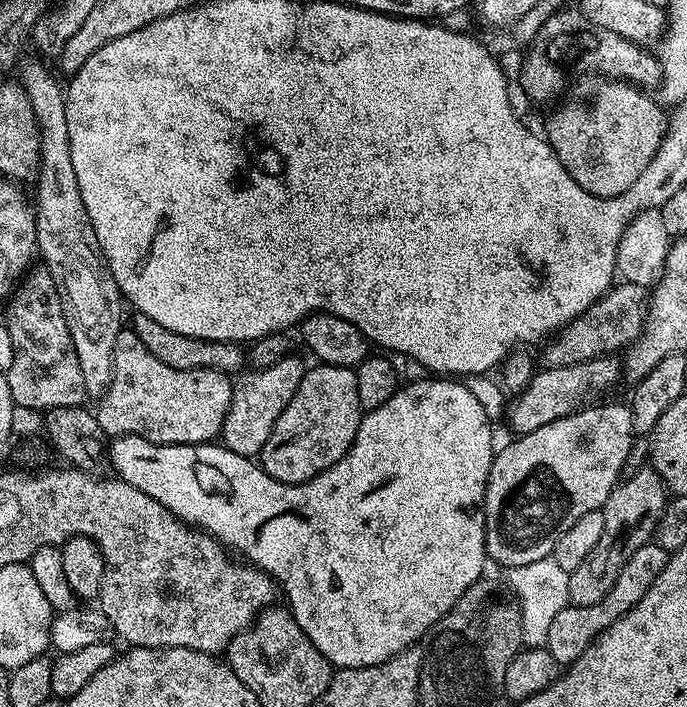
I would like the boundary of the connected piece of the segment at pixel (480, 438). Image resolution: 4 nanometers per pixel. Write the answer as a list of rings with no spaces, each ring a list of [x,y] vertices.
[[[428,378],[417,384],[405,383],[390,398],[390,402],[382,402],[372,412],[364,412],[360,418],[356,441],[350,450],[334,466],[322,470],[314,478],[301,484],[283,484],[270,474],[266,474],[255,459],[234,454],[234,450],[224,447],[220,442],[207,444],[155,444],[141,436],[117,436],[107,445],[106,460],[113,468],[115,475],[130,486],[142,490],[142,494],[150,494],[154,502],[162,502],[166,510],[173,512],[185,525],[201,529],[213,536],[219,544],[229,550],[244,552],[243,559],[247,563],[262,569],[268,576],[282,586],[282,592],[288,595],[286,601],[298,626],[322,650],[329,662],[337,669],[365,668],[386,662],[394,658],[411,644],[421,640],[423,636],[452,609],[466,594],[466,590],[485,575],[486,553],[484,550],[484,495],[488,485],[488,475],[492,469],[492,428],[493,421],[486,418],[486,410],[478,403],[478,398],[470,394],[467,383],[457,382],[452,378]]]

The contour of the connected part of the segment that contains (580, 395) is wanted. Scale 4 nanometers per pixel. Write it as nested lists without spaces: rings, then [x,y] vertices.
[[[615,355],[599,356],[586,362],[578,362],[561,368],[541,367],[532,380],[509,403],[506,424],[513,428],[513,433],[523,434],[546,426],[558,418],[566,418],[571,412],[595,405],[616,383],[622,380],[622,364]]]

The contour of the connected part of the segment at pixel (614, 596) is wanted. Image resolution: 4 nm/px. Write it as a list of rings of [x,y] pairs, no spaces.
[[[649,542],[646,546],[638,546],[638,550],[634,550],[634,554],[630,554],[630,562],[626,562],[626,566],[622,566],[622,571],[619,572],[614,586],[610,586],[610,591],[600,601],[594,602],[594,606],[573,604],[564,608],[562,614],[558,614],[558,618],[554,618],[554,623],[550,625],[550,634],[546,634],[544,643],[548,652],[554,654],[554,662],[567,666],[573,664],[578,658],[582,658],[582,654],[586,654],[588,647],[607,628],[614,626],[614,622],[618,622],[618,618],[622,618],[622,614],[626,614],[631,608],[638,606],[638,602],[642,602],[642,594],[646,594],[646,590],[650,590],[650,586],[654,586],[654,578],[658,578],[658,574],[662,574],[669,555],[666,550],[662,550],[662,546],[658,546],[654,542]]]

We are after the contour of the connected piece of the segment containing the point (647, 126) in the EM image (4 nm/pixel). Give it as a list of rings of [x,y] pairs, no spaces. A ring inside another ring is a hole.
[[[600,78],[595,82],[597,84],[588,88],[588,100],[565,99],[560,102],[565,104],[555,105],[557,108],[548,116],[546,139],[558,162],[566,166],[566,174],[570,174],[570,178],[574,178],[574,182],[582,186],[582,190],[586,190],[591,196],[621,196],[634,186],[634,182],[638,182],[638,174],[642,174],[642,170],[650,166],[654,154],[658,154],[670,116],[665,105],[655,95],[641,90],[635,84],[607,78]]]

